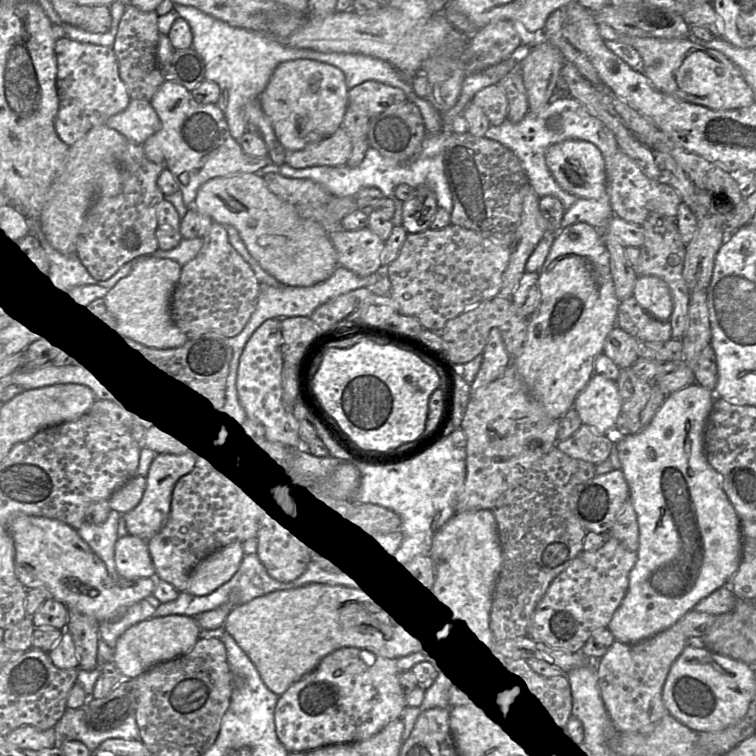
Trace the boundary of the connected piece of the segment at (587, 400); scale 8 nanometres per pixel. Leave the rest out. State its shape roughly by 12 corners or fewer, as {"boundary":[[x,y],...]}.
{"boundary":[[594,373],[573,407],[605,435],[621,405],[616,381]]}

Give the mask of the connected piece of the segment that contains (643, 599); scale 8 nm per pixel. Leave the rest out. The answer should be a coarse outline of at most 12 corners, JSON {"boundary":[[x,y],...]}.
{"boundary":[[673,392],[615,444],[639,526],[608,625],[635,644],[740,565],[704,451],[715,396]]}

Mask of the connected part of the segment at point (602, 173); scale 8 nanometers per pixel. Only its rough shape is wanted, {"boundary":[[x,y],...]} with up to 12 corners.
{"boundary":[[593,143],[551,145],[545,159],[566,192],[599,199],[605,160]]}

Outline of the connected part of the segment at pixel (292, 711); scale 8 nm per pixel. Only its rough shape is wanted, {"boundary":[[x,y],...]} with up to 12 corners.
{"boundary":[[343,647],[280,695],[290,753],[360,742],[408,706],[396,659]]}

